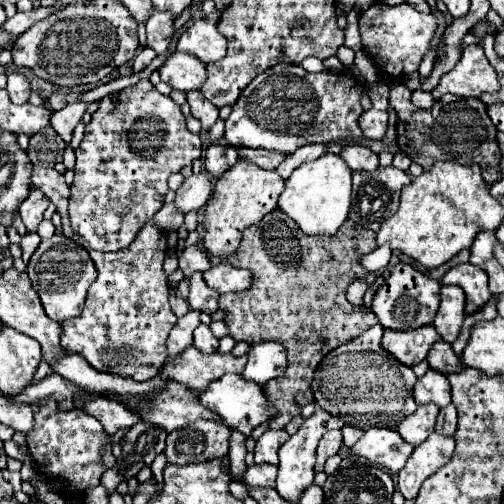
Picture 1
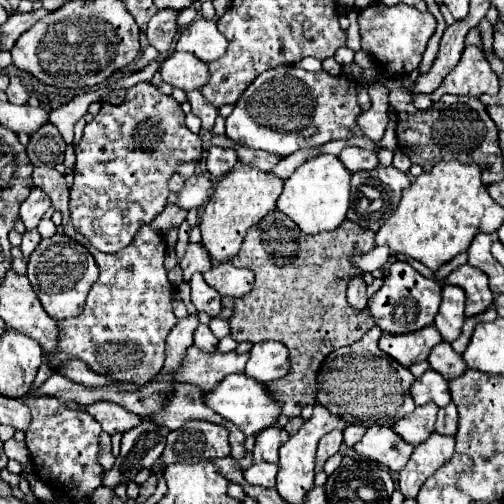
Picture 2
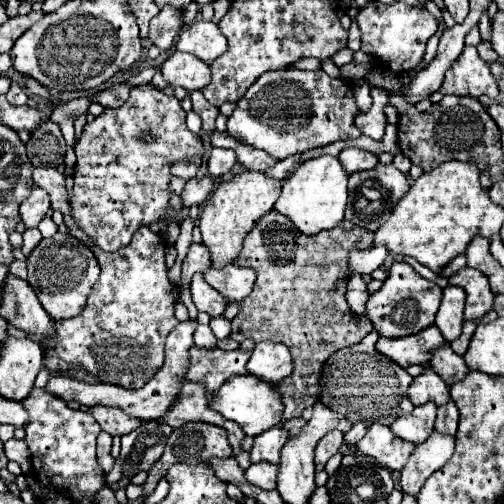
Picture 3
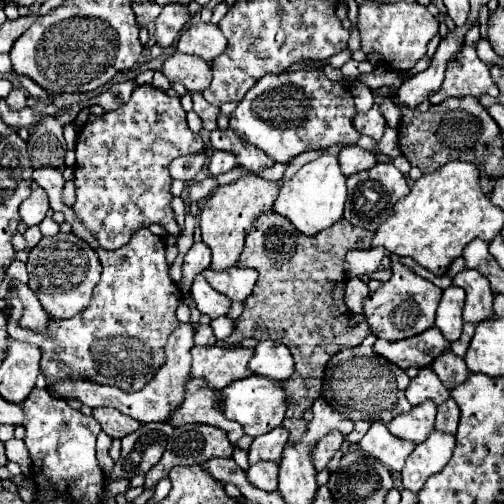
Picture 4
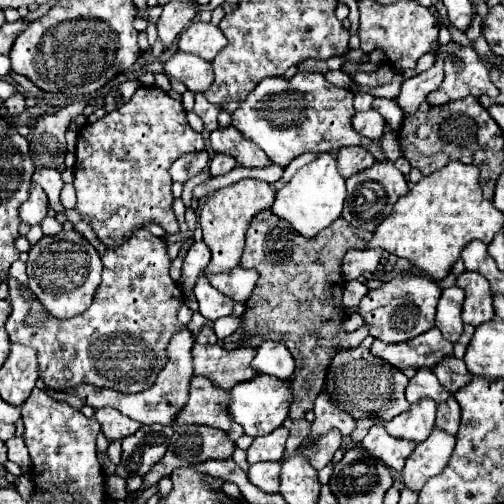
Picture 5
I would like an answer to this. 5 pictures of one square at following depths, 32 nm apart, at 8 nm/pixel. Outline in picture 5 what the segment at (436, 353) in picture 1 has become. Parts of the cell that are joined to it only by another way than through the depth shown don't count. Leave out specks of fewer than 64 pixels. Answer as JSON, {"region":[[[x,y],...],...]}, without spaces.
{"region":[[[444,356],[432,370],[438,376],[440,384],[448,392],[456,392],[456,388],[462,388],[472,378],[472,374],[468,372],[464,360],[456,358],[456,356]]]}

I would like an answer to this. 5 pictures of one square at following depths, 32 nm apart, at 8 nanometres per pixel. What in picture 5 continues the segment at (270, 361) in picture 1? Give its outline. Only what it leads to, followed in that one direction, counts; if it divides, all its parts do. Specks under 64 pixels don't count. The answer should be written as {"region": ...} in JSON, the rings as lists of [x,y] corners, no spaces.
{"region":[[[264,340],[256,348],[252,368],[258,374],[268,374],[268,376],[274,376],[278,380],[288,380],[294,372],[294,360],[292,360],[290,350],[282,342]]]}

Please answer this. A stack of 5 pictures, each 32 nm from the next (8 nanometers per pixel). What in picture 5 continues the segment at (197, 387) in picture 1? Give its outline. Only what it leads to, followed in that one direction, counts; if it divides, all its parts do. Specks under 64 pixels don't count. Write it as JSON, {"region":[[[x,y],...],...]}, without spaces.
{"region":[[[194,346],[194,376],[206,376],[218,388],[232,388],[240,380],[248,380],[256,372],[252,372],[250,362],[256,354],[256,348],[238,346],[234,350],[226,350],[222,346]]]}

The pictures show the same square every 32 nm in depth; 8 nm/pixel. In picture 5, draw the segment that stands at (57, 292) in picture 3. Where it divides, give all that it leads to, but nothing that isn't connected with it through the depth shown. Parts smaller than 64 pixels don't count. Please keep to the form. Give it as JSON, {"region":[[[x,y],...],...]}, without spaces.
{"region":[[[76,230],[58,232],[56,236],[44,236],[36,246],[32,246],[26,266],[30,278],[28,288],[36,294],[42,306],[60,320],[78,316],[92,304],[92,296],[100,284],[102,274],[98,252]]]}

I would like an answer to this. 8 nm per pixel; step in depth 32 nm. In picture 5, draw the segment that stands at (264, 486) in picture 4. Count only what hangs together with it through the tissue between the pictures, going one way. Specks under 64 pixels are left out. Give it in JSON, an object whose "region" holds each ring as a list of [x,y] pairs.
{"region":[[[258,462],[248,470],[248,478],[264,492],[278,492],[280,488],[280,462]]]}

